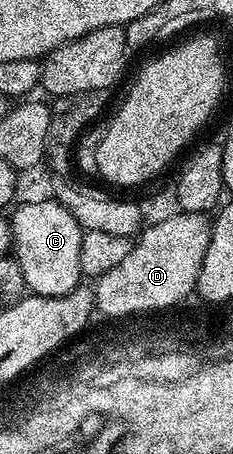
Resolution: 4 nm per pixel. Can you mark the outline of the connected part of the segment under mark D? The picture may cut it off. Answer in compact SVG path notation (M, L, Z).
M177 211L176 214L166 221L161 222L157 225L147 226L139 233L138 239L133 243L132 249L130 250L130 255L123 260L118 266L114 266L114 270L110 270L110 274L102 274L96 281L94 285L94 295L95 295L95 311L97 313L101 312L104 316L122 316L118 318L132 318L137 314L135 312L140 312L138 314L152 314L157 310L168 310L171 304L176 304L184 295L189 291L190 293L196 287L196 279L200 273L200 267L202 266L202 258L206 258L206 246L210 246L210 234L212 233L212 220L209 219L207 215L203 212L181 212Z

